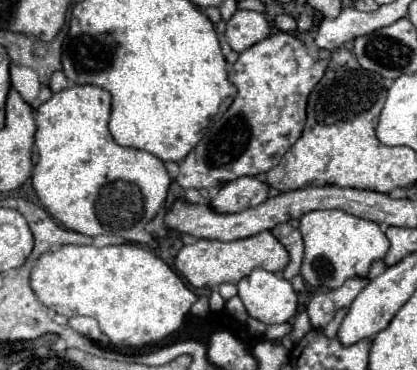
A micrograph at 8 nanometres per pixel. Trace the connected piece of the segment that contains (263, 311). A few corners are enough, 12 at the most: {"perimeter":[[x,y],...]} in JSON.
{"perimeter":[[254,269],[238,283],[248,315],[288,323],[298,309],[290,281]]}

